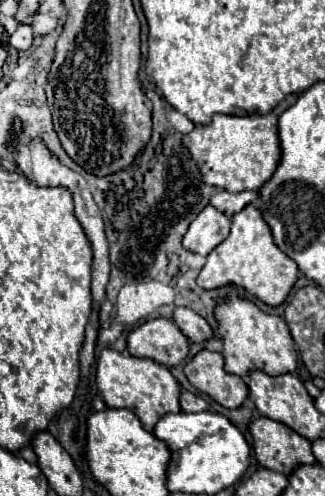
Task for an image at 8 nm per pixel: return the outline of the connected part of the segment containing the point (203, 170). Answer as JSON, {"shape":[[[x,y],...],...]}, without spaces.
{"shape":[[[296,94],[286,96],[268,114],[254,116],[214,114],[210,124],[198,124],[190,134],[186,134],[182,142],[192,154],[192,160],[196,162],[204,182],[228,192],[258,190],[264,182],[268,182],[272,170],[276,170],[280,160],[280,144],[276,142],[276,118],[288,106],[292,106],[296,98],[298,98]]]}

